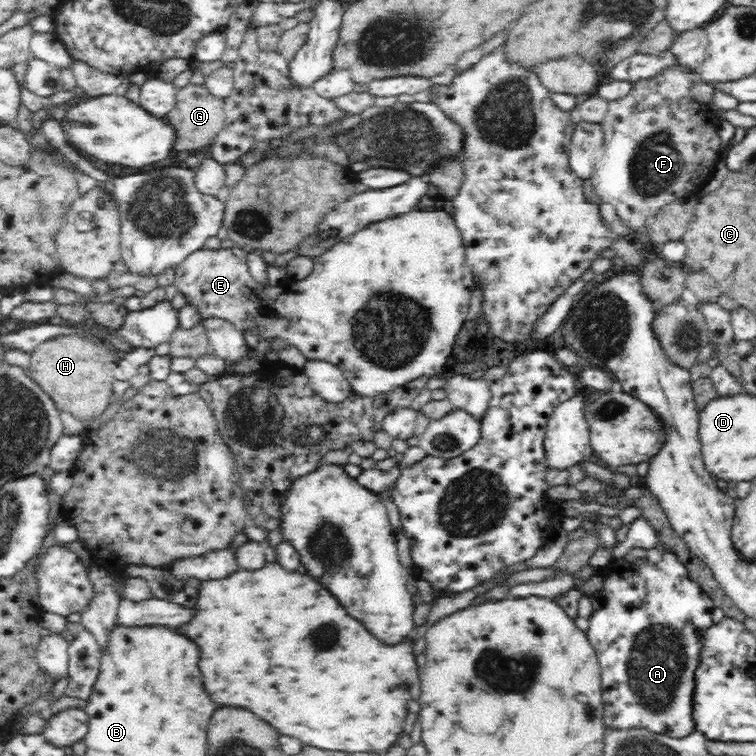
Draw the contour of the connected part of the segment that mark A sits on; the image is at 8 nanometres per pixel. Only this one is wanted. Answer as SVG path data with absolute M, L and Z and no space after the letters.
M662 544L650 550L633 547L624 557L613 559L601 568L598 574L603 578L600 592L605 602L588 618L586 633L600 665L604 725L622 730L640 726L640 729L672 738L689 736L695 732L692 708L694 670L700 662L704 634L713 625L713 600L688 577L684 563Z

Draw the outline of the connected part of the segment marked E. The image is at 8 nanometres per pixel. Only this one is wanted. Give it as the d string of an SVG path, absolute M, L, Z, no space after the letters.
M441 209L418 210L394 217L392 220L384 220L373 223L363 230L349 235L344 242L338 242L336 246L332 246L328 252L324 252L321 256L313 258L314 270L308 278L301 280L283 279L278 286L264 286L260 282L256 282L250 275L247 266L247 250L241 248L221 248L219 250L196 250L183 260L176 268L174 268L174 284L178 292L182 292L190 305L196 307L196 311L200 313L201 320L207 318L219 318L230 322L238 330L242 332L256 331L259 340L267 340L270 343L270 356L276 357L276 354L286 348L286 346L294 346L298 348L308 361L324 361L335 365L346 377L352 392L363 397L374 397L383 393L397 389L399 386L410 382L411 380L422 376L434 377L446 370L448 356L452 352L456 334L460 332L464 320L468 317L468 308L471 295L476 286L475 280L471 274L470 268L465 263L465 247L461 238L461 233L455 226L453 215Z

